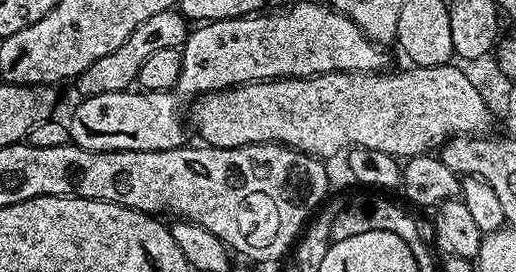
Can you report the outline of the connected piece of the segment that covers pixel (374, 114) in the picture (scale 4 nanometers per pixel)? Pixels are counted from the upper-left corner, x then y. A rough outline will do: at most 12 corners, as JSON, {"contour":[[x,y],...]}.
{"contour":[[463,67],[253,80],[191,101],[210,148],[423,156],[494,123]]}

